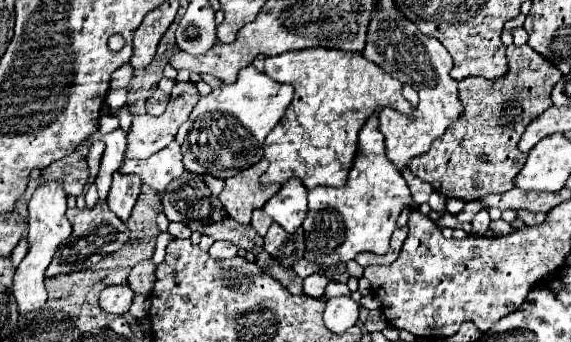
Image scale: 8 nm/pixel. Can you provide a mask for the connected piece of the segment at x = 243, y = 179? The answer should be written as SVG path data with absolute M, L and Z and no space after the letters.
M262 158L256 166L224 180L224 190L218 198L232 220L248 224L252 210L262 208L280 190L280 184L260 184L258 178L266 172L266 168L268 160Z

